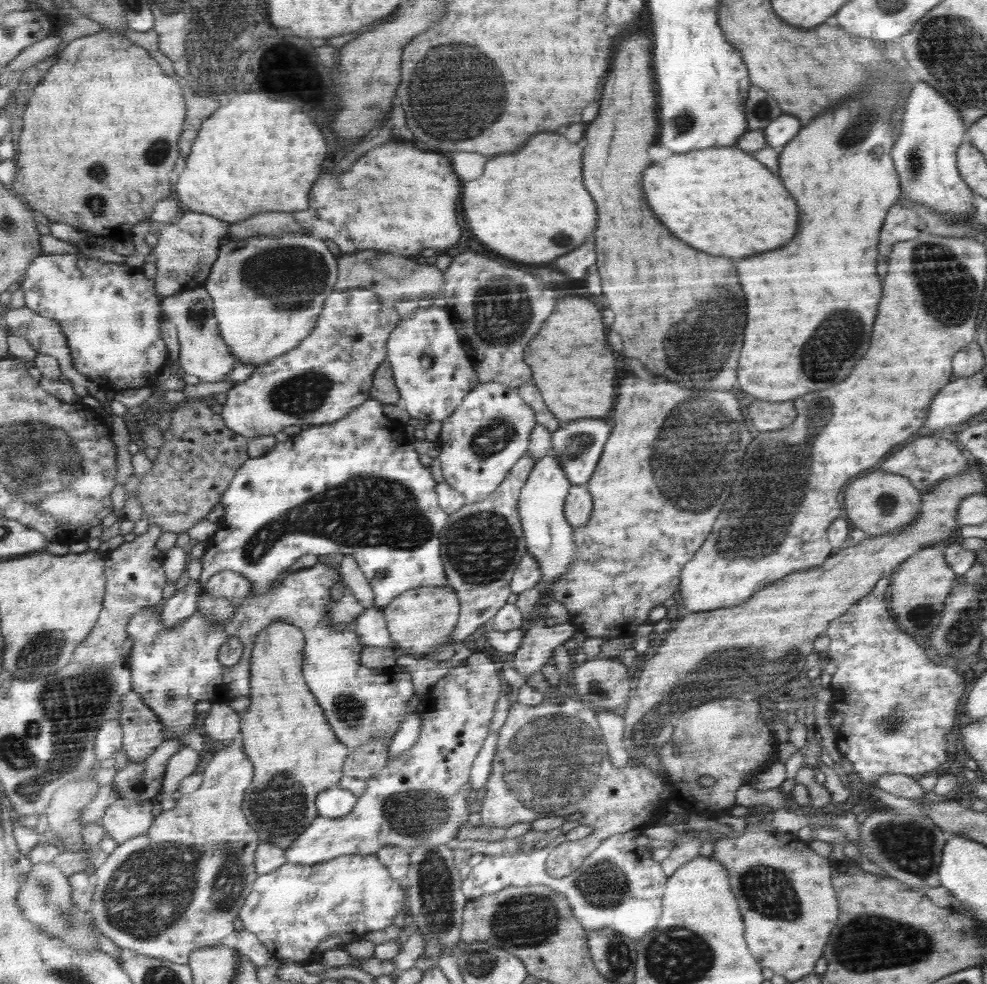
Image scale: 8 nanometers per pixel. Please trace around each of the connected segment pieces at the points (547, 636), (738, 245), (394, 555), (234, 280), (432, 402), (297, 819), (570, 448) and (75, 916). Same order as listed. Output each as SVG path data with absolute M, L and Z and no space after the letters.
M536 616L526 630L527 637L524 638L523 645L520 650L516 650L514 661L509 665L526 677L541 672L558 646L571 643L575 631L577 628L569 622L546 627L542 618Z
M714 147L694 150L692 154L674 154L662 164L648 168L644 194L672 234L706 254L744 258L776 250L760 246L784 246L796 232L798 208L782 180L738 148Z
M370 398L362 405L357 406L350 414L347 414L344 419L327 425L304 428L298 436L294 436L294 440L275 444L266 454L244 462L242 468L235 474L231 488L227 490L222 502L225 515L220 527L226 528L230 535L216 536L214 538L216 542L208 542L208 549L203 557L203 573L200 579L204 586L204 592L202 592L202 597L199 600L199 610L203 614L207 614L216 623L228 623L235 610L237 610L237 606L229 601L229 598L213 597L206 592L207 582L210 582L215 574L224 572L224 570L244 574L248 579L251 579L251 582L254 582L255 589L253 592L266 594L282 572L306 554L342 554L344 557L351 556L354 558L363 575L371 584L374 593L373 606L377 609L390 605L391 601L394 601L399 594L406 593L407 590L415 589L417 586L449 586L440 556L439 532L446 528L446 522L450 515L439 505L438 490L436 490L438 483L431 474L431 469L418 460L418 452L414 450L412 444L408 444L402 438L402 434L398 432L399 427L402 429L400 424L392 426L390 420L384 418L384 410L382 410L382 403L379 399Z
M308 233L282 236L258 235L229 240L220 251L206 288L215 299L215 309L223 337L231 346L238 364L266 364L298 346L315 328L320 310L334 292L336 258L324 239Z
M434 304L419 308L412 318L399 322L387 341L386 360L391 362L402 408L412 419L424 420L426 424L446 421L464 396L479 383L477 372L462 348L450 312Z
M272 622L259 634L251 656L250 705L242 716L240 736L243 738L244 755L254 766L253 781L243 800L243 813L248 824L257 832L260 843L274 844L284 850L306 830L318 816L318 796L331 786L338 785L343 776L344 762L350 749L342 744L330 730L323 708L308 689L303 674L306 640L299 627L292 623Z
M580 418L576 421L562 423L551 433L551 451L562 459L563 470L573 484L586 485L600 462L602 448L610 436L610 426L598 418Z
M53 861L37 863L27 874L18 893L18 905L25 917L37 924L44 932L65 940L68 944L83 950L97 952L100 950L98 941L99 928L94 922L94 916L76 906L70 877L64 874L61 866Z

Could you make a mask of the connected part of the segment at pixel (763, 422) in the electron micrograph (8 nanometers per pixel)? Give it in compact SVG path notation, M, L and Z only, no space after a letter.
M756 400L750 408L750 420L754 422L754 428L760 432L768 432L768 430L780 430L790 426L798 417L795 406L792 402L762 402Z

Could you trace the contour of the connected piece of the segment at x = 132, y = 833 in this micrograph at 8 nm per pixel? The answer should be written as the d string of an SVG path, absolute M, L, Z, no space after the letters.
M127 798L117 800L105 817L102 824L108 834L119 845L131 841L133 838L146 834L155 824L155 801L130 801Z

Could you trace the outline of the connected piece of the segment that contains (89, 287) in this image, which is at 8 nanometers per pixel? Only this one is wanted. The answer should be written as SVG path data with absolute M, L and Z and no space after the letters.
M44 254L31 265L19 285L25 292L26 306L42 316L59 322L68 335L76 368L96 385L103 380L122 382L128 378L156 378L169 366L170 347L162 338L163 301L157 295L155 282L142 268L127 263L91 259L79 254Z

